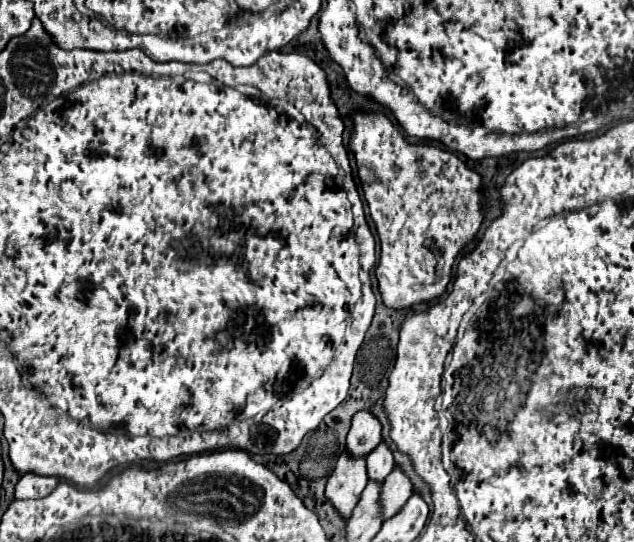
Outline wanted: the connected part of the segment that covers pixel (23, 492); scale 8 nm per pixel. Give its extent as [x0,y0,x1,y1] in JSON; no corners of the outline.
[16,473,58,499]

